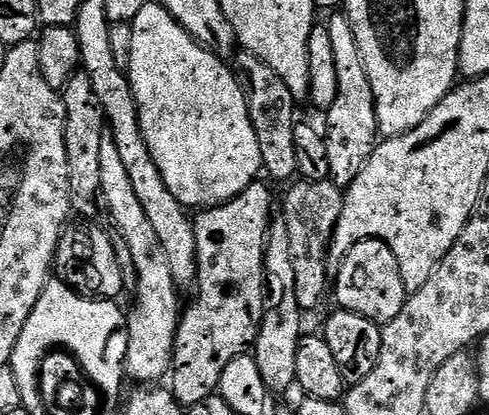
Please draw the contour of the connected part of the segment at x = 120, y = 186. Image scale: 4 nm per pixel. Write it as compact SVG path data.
M109 132L104 136L104 140L100 140L100 188L102 189L102 201L104 203L105 213L110 214L110 218L114 221L114 226L118 229L117 237L120 239L122 237L121 245L124 247L126 245L126 250L130 253L130 258L128 258L129 265L136 268L136 280L138 281L138 286L132 291L134 298L134 307L128 310L128 321L126 324L126 331L128 332L128 352L126 353L126 373L125 377L130 378L134 382L146 382L142 384L158 384L162 377L169 375L171 373L172 367L174 365L174 341L178 335L178 320L180 317L180 305L178 306L178 294L180 294L179 286L172 280L172 272L168 268L168 255L164 252L164 247L160 245L160 240L156 236L155 230L152 229L152 223L148 220L147 214L144 212L144 208L140 205L140 199L137 198L136 192L132 192L132 184L128 181L128 171L124 169L124 163L120 161L120 155L116 149L116 140L112 140L112 136Z

